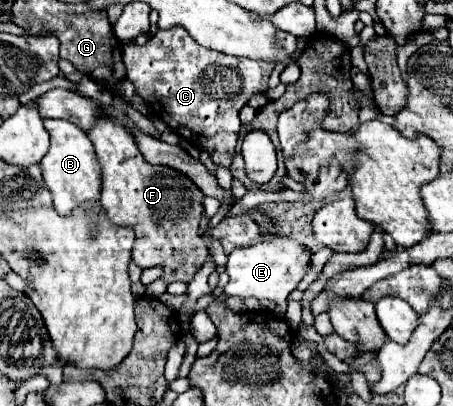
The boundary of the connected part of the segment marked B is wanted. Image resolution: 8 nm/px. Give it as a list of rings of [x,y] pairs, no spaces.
[[[44,119],[44,127],[50,133],[50,151],[44,155],[40,161],[40,167],[44,171],[44,181],[48,189],[52,191],[54,197],[54,209],[68,217],[76,207],[82,203],[100,203],[100,165],[96,159],[96,151],[92,147],[92,141],[88,135],[72,125],[70,121],[60,121],[60,119]]]

